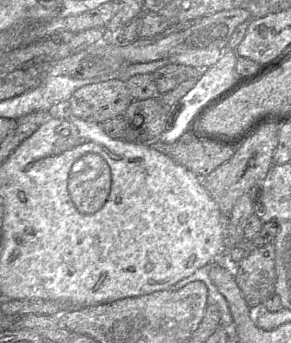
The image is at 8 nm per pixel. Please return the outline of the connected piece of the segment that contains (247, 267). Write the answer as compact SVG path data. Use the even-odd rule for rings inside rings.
M267 243L254 248L238 262L235 281L248 306L255 310L262 308L264 299L275 293L275 247Z

